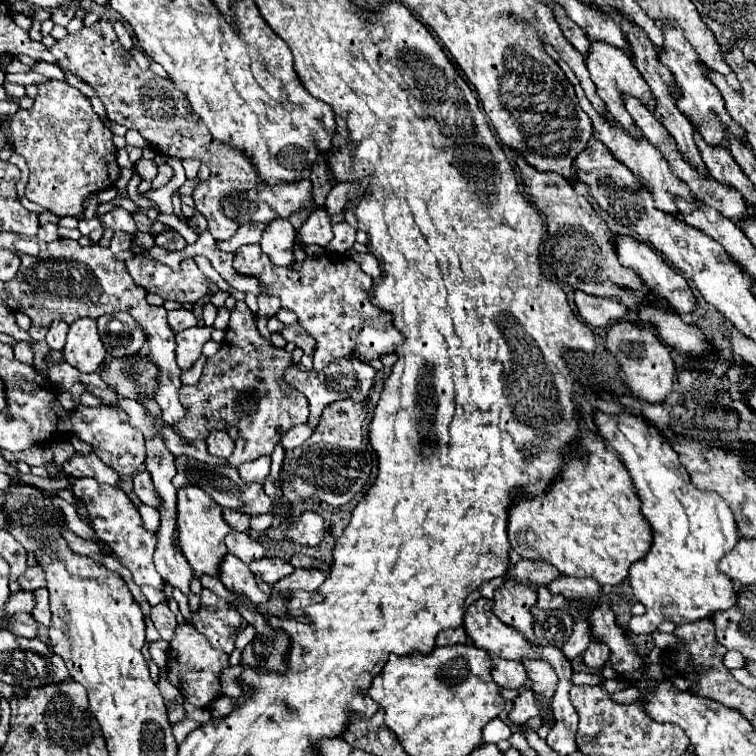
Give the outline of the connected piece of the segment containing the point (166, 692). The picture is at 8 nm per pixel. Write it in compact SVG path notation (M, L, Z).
M160 671L160 693L162 693L162 697L164 697L164 703L166 705L170 705L170 701L178 701L180 705L186 701L184 697L182 697L182 693L166 679L166 673L164 671Z

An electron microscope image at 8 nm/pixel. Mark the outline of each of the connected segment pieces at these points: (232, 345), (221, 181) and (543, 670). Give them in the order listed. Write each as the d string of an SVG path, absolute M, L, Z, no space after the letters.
M238 301L232 309L232 317L226 329L226 337L220 351L208 359L198 385L182 387L180 401L186 409L186 417L172 425L174 433L188 441L204 441L212 431L238 429L234 455L228 459L230 465L238 467L246 461L254 461L260 455L270 455L282 435L300 423L308 421L310 405L302 393L290 387L282 373L292 363L292 353L284 347L272 345L264 339L256 327L254 317L244 301Z
M100 19L92 27L82 27L80 31L70 33L66 39L56 41L50 51L58 59L60 69L70 69L96 89L96 95L104 103L112 121L128 129L136 129L156 153L164 157L198 159L210 167L210 179L198 183L192 199L196 209L206 217L212 237L218 241L230 239L240 225L222 213L222 201L228 193L240 193L258 185L258 175L250 161L210 135L202 119L184 101L184 93L176 89L170 79L164 79L150 69L140 69L132 55L118 43L108 19Z
M524 661L524 667L526 667L526 673L528 673L528 679L534 683L532 691L542 695L542 709L544 709L542 711L542 719L546 719L548 699L556 691L558 677L556 677L554 669L548 663L544 663L544 661Z

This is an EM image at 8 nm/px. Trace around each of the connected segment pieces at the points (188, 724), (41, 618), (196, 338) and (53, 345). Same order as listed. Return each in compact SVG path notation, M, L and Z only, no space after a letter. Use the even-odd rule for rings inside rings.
M182 719L172 726L172 732L177 743L182 743L190 731L194 731L200 723L192 721L192 719Z
M42 587L42 589L36 589L34 591L34 599L36 599L36 605L32 609L32 615L34 619L44 625L44 627L50 627L50 607L48 607L48 589Z
M192 327L182 333L176 333L176 357L182 371L188 371L194 361L202 355L204 343L210 339L212 327Z
M52 321L50 329L46 333L46 341L48 341L50 349L64 349L66 331L68 331L68 325L64 321Z

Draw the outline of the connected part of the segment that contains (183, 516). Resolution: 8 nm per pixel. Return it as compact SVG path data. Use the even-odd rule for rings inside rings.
M184 485L178 489L178 545L188 559L190 567L194 569L194 575L200 577L202 573L218 575L218 563L228 553L226 545L222 543L224 537L232 531L230 525L222 519L222 507L206 495L196 485Z

